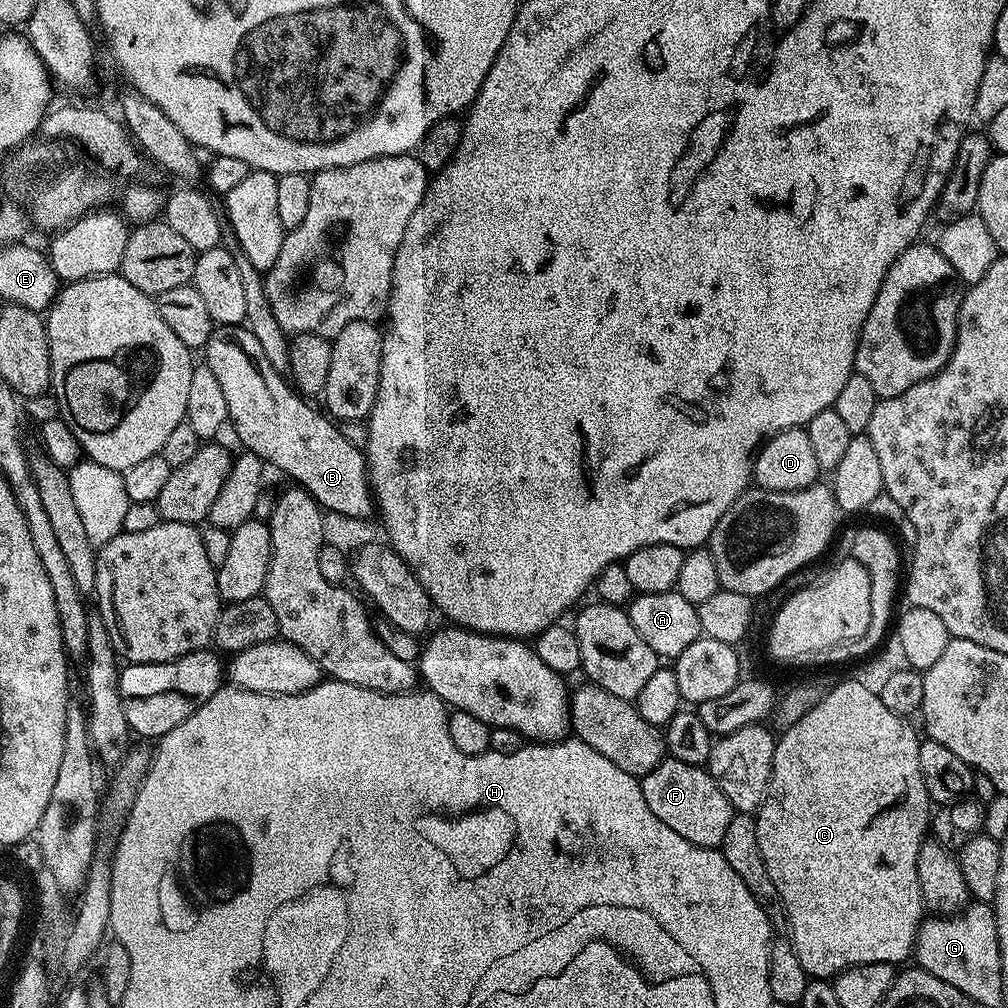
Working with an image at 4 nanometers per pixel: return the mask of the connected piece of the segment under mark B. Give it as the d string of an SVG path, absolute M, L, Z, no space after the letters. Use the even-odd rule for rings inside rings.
M247 326L217 327L208 339L208 347L203 349L202 356L222 386L231 427L236 427L236 436L244 443L243 447L247 451L254 453L265 465L272 467L273 464L278 471L285 472L292 479L289 481L306 489L325 513L350 520L368 520L371 517L372 510L374 512L374 488L370 483L365 453L361 449L359 452L319 407L311 408L307 404L309 401L297 395L285 377L274 372L261 343Z

